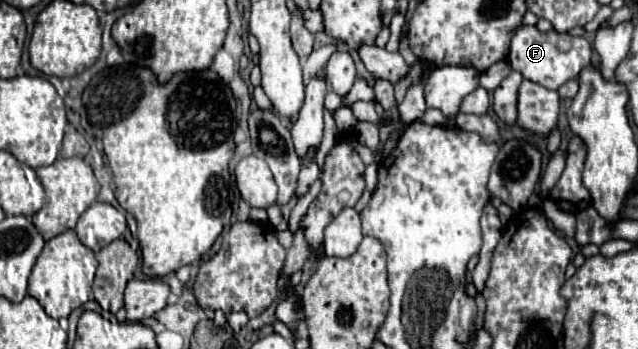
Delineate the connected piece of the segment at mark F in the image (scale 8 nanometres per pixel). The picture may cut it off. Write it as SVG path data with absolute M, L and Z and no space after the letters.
M530 25L516 27L512 31L512 37L510 37L510 53L508 53L508 61L510 61L512 69L520 71L524 75L524 79L540 83L546 89L558 89L566 81L574 79L584 67L590 65L592 45L588 43L586 37L572 37L572 49L570 51L558 51L556 49L558 39L562 39L562 35L556 31L542 33Z

